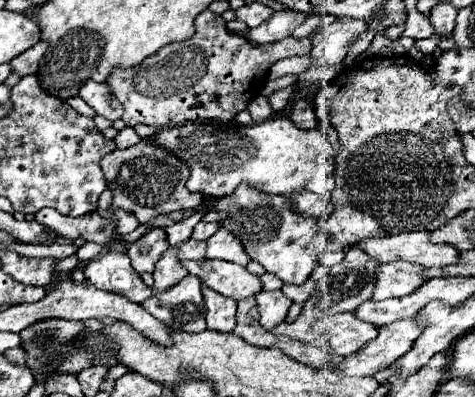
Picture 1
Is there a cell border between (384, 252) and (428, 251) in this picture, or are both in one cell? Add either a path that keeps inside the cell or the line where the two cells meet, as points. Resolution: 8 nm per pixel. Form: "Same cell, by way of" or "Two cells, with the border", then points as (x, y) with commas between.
Same cell, by way of (406, 247)

